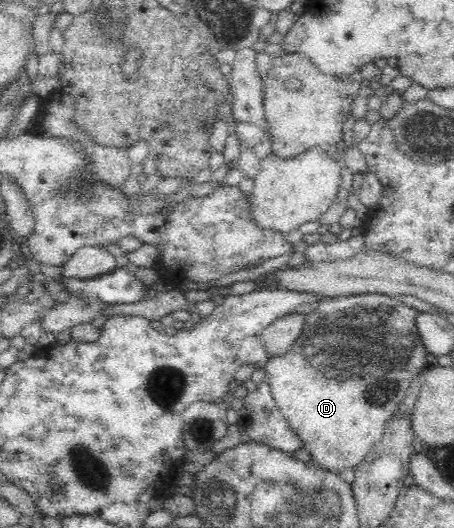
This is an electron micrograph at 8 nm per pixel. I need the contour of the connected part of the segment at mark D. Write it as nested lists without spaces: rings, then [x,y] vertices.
[[[359,294],[325,299],[304,315],[301,335],[292,348],[283,355],[270,356],[263,367],[266,383],[289,428],[302,439],[303,449],[311,454],[313,464],[335,475],[344,469],[354,470],[382,439],[412,380],[421,376],[432,361],[416,326],[418,313],[417,309],[405,306],[399,296]]]

